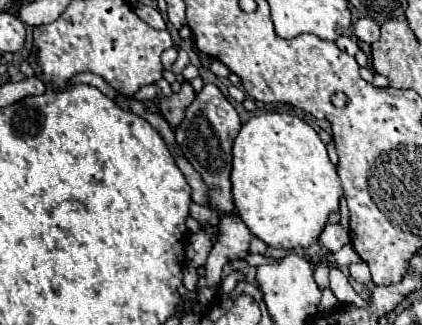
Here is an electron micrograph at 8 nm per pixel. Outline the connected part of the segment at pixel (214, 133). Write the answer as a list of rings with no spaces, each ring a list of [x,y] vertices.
[[[206,84],[200,94],[196,94],[194,102],[186,110],[186,118],[176,128],[176,142],[188,162],[202,174],[204,182],[210,188],[210,202],[218,210],[218,214],[234,212],[232,202],[232,184],[230,184],[230,170],[232,170],[232,142],[240,130],[242,122],[234,106],[226,100],[226,96],[214,84]]]

